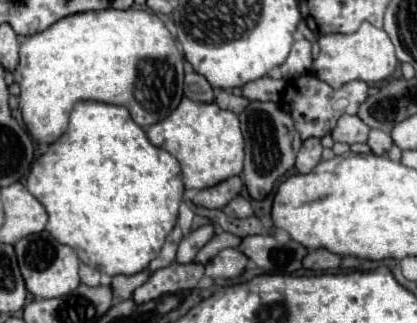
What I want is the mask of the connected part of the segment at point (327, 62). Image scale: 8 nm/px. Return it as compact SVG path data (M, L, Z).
M364 22L352 34L324 34L318 38L318 44L320 44L320 54L314 60L312 70L320 80L328 82L332 88L342 88L352 80L362 80L368 84L380 82L392 76L398 66L398 58L394 54L394 46L388 34L372 26L370 22Z

